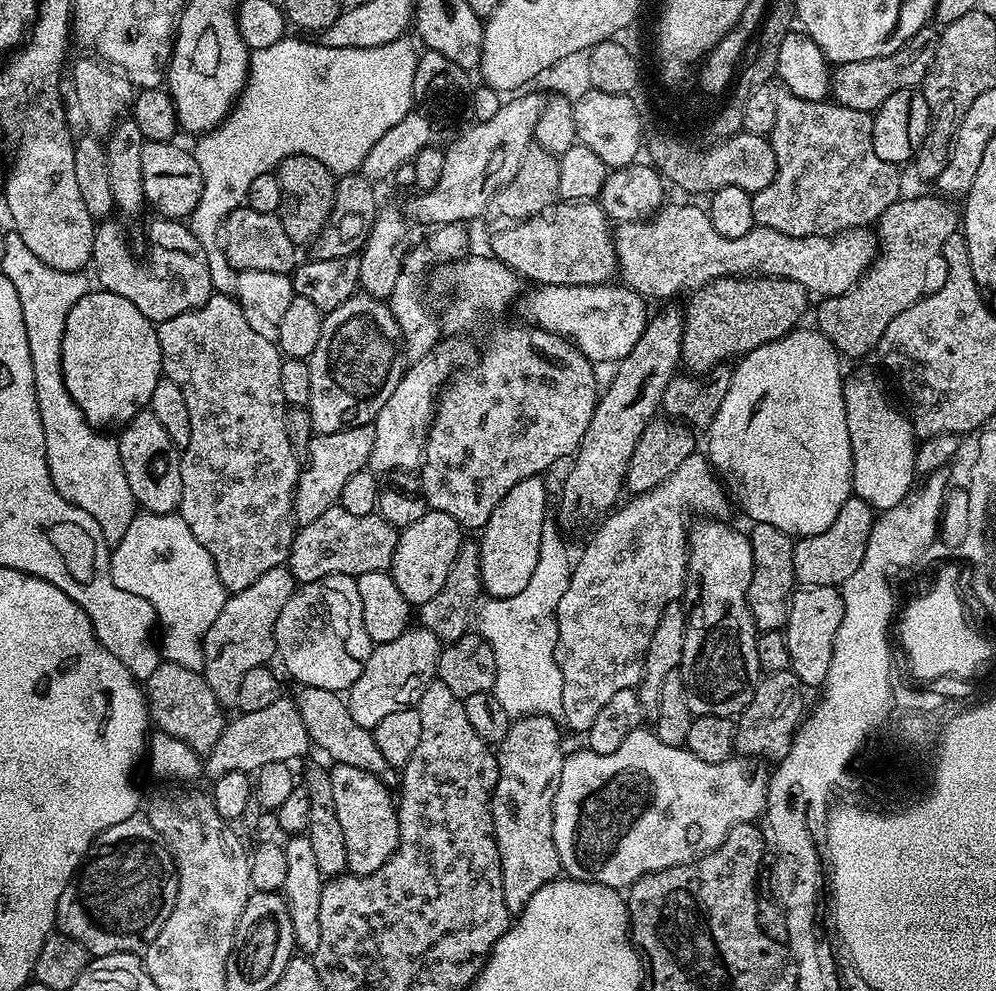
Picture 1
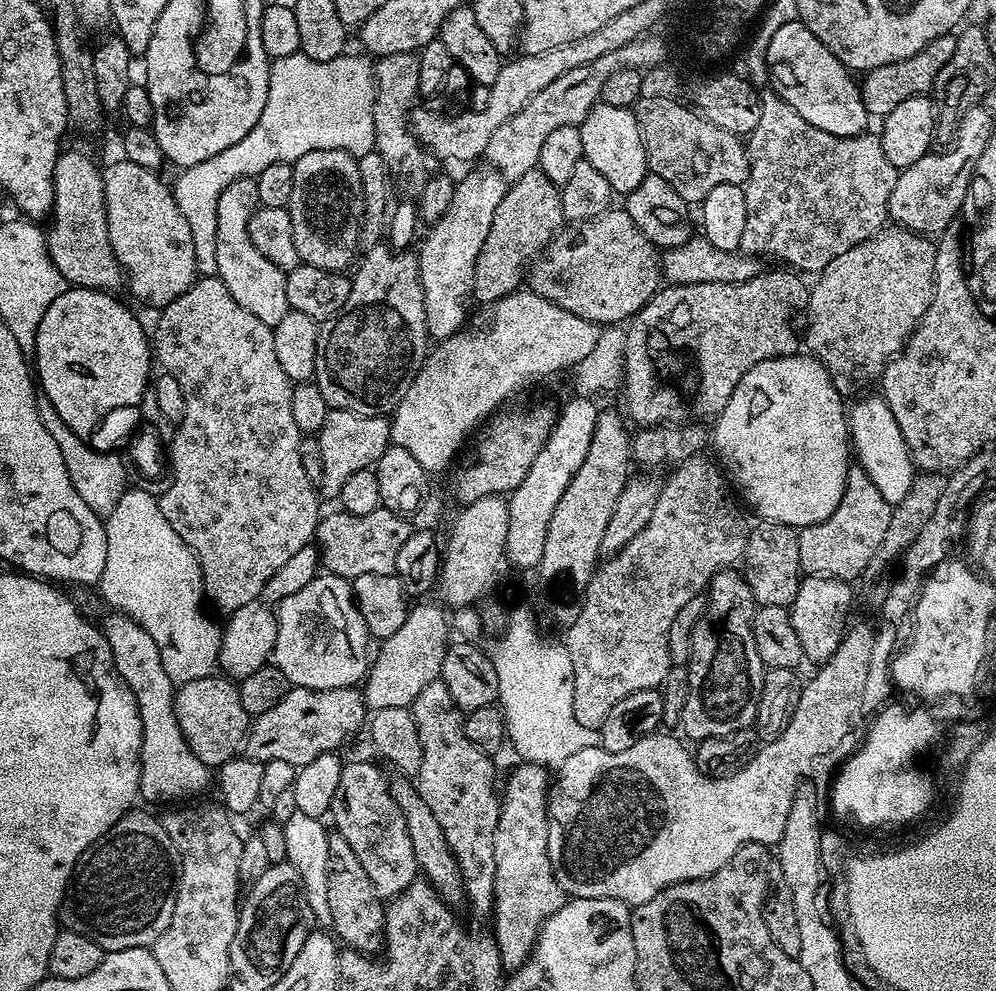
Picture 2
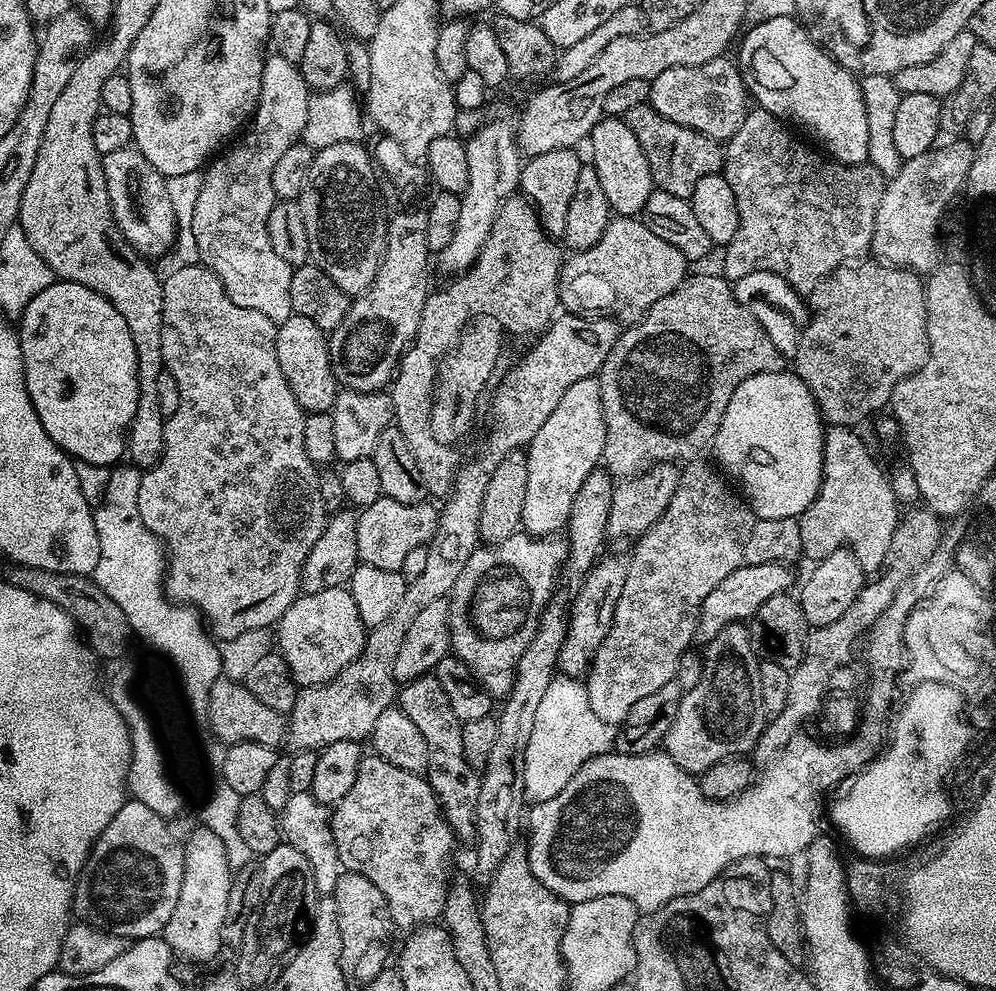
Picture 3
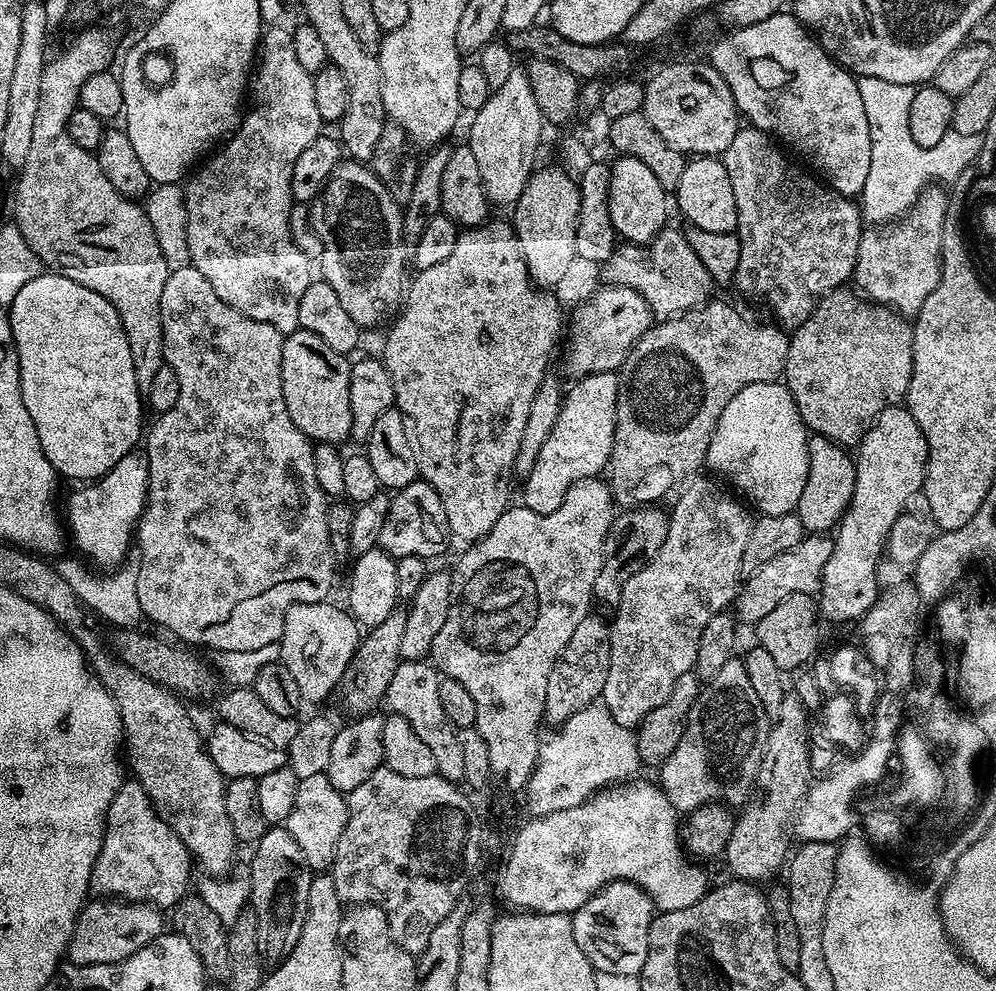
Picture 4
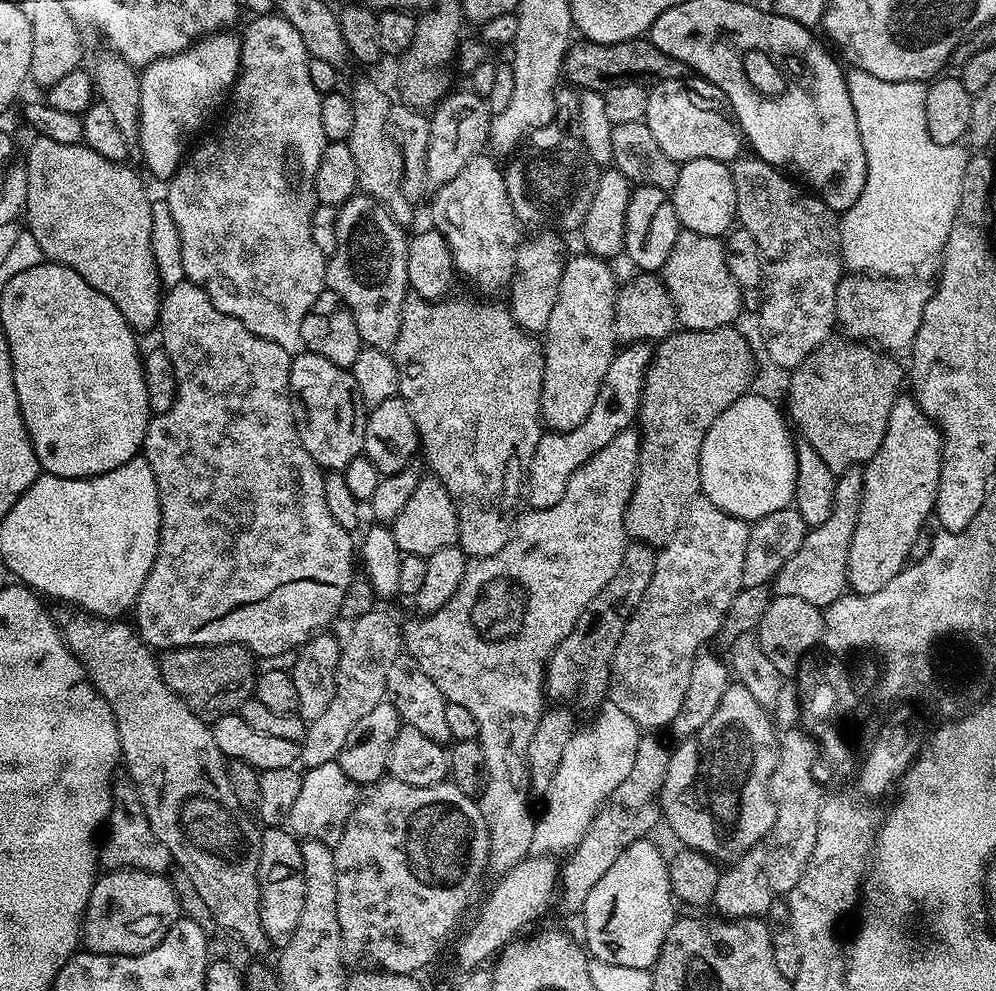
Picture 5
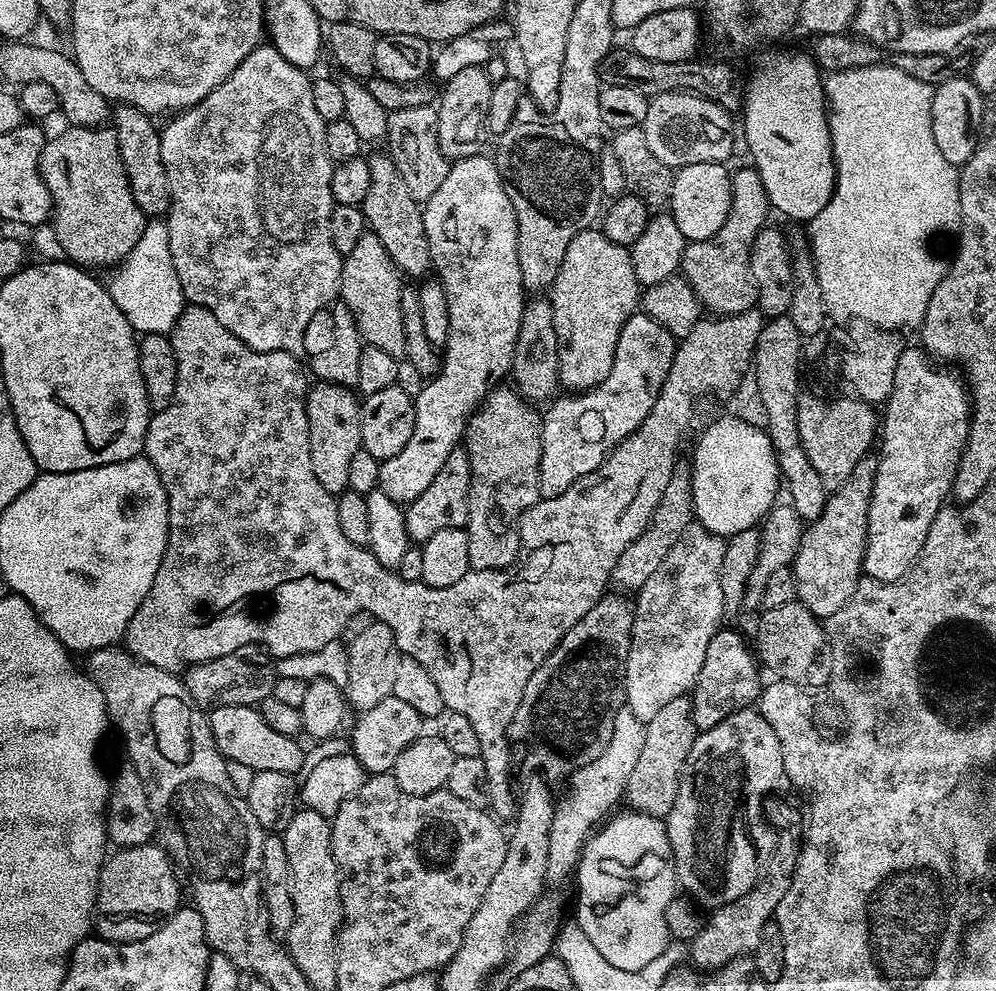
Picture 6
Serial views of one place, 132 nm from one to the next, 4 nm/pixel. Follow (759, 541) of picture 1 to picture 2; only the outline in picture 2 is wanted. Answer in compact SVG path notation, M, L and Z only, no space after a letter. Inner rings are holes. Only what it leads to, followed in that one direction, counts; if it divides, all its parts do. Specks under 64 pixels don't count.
M760 520L751 525L742 557L742 575L750 586L750 594L754 594L757 605L788 608L794 602L794 598L798 598L802 573L798 562L796 533L795 528L769 520Z

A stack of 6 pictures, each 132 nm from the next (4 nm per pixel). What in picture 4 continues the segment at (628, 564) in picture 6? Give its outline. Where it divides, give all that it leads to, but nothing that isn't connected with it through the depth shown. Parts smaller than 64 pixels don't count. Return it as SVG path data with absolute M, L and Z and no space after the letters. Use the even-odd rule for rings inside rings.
M715 300L695 307L691 312L684 312L673 320L653 323L646 334L638 338L626 362L618 369L620 381L610 461L610 487L612 499L621 509L655 505L672 487L675 489L683 485L689 477L699 473L705 467L710 438L718 426L718 418L722 418L722 410L726 410L726 402L730 402L730 398L746 386L781 379L786 351L785 333L775 332L772 328L759 328L738 309Z

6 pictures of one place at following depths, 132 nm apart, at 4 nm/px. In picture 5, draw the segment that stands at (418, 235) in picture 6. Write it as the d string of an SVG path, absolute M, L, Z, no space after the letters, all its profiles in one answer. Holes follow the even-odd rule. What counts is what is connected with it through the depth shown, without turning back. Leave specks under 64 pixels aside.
M372 80L358 81L350 91L350 99L354 110L354 126L350 129L346 143L354 157L354 166L358 166L359 191L377 200L397 224L408 226L414 204L402 194L402 154L398 154L398 146L387 132L386 114L390 100L384 97L383 90Z

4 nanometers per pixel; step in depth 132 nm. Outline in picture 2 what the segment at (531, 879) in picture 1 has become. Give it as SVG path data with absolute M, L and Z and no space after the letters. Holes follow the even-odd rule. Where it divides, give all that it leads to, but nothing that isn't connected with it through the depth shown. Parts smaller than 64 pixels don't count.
M527 762L517 763L517 768L508 776L508 781L503 781L502 795L500 801L500 817L494 830L494 902L492 903L492 915L490 917L490 934L496 939L500 961L504 963L505 969L515 970L528 961L532 955L532 947L536 944L536 936L540 932L541 926L566 903L566 893L562 886L558 886L558 878L554 878L554 866L550 866L550 854L548 853L548 790L550 787L550 772L540 764L529 764Z

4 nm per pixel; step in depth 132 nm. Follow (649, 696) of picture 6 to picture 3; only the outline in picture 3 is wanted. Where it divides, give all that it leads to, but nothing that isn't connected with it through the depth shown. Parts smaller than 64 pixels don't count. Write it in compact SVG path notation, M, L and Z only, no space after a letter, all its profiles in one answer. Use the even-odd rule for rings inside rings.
M688 462L683 465L680 474L680 485L678 490L674 490L674 498L670 498L670 504L666 506L666 512L662 514L662 518L658 518L658 522L654 522L654 526L650 526L648 532L635 541L634 547L636 549L630 552L626 586L622 586L622 598L618 598L616 603L614 622L610 626L610 634L606 634L606 638L602 642L600 649L596 651L596 656L592 660L592 666L588 670L586 687L588 697L590 698L590 710L594 710L594 714L598 714L598 718L602 718L602 722L613 726L623 724L626 714L630 714L630 710L642 698L647 698L650 694L654 694L654 690L662 690L662 686L666 686L666 682L676 679L678 658L682 658L682 654L689 651L690 645L693 643L696 633L696 620L700 616L700 607L706 598L706 594L710 594L710 590L714 590L714 586L718 586L718 582L722 582L722 578L726 578L726 574L730 574L735 568L739 568L744 563L746 538L750 538L750 530L756 524L757 517L752 515L751 508L733 491L729 481L711 463L709 463L710 465L696 463L700 462Z

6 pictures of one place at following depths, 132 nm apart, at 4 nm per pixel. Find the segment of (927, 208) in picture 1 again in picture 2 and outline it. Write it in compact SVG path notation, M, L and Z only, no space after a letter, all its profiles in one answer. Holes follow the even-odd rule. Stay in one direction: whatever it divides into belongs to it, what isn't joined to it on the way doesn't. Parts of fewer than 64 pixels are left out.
M885 226L858 246L846 250L846 254L834 258L834 262L818 274L820 281L811 285L806 301L808 333L805 336L803 333L802 340L807 351L823 364L841 394L848 394L871 380L872 383L879 381L884 367L912 337L932 301L935 257L936 246L929 237L911 232L909 228Z

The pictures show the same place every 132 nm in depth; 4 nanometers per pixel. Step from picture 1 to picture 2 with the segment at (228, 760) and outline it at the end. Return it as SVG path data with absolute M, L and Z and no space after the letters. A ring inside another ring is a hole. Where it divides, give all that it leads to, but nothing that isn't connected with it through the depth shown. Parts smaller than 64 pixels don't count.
M289 687L278 706L270 706L266 714L255 717L249 723L242 752L262 765L266 762L290 762L297 766L309 764L318 758L318 754L340 750L365 724L366 705L359 687L338 690Z

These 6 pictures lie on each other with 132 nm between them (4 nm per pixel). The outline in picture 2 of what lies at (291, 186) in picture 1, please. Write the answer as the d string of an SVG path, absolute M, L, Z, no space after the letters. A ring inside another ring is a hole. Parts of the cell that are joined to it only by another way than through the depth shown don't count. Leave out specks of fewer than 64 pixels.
M310 150L310 154L302 154L302 158L298 158L292 164L294 190L290 190L287 209L290 222L294 226L294 247L298 249L302 264L343 273L347 273L353 267L360 248L360 221L364 215L362 174L356 161L357 157L346 150Z

